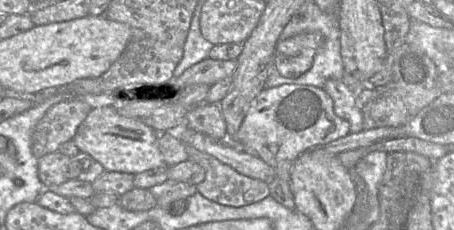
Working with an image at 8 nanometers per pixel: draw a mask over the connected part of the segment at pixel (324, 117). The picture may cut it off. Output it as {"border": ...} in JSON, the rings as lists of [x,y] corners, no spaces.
{"border":[[[283,84],[273,88],[265,87],[251,102],[236,135],[236,141],[245,151],[254,153],[274,170],[275,177],[268,183],[270,195],[286,208],[295,209],[294,197],[290,189],[290,171],[294,160],[308,150],[323,147],[350,133],[348,121],[335,114],[333,100],[323,88]]]}

